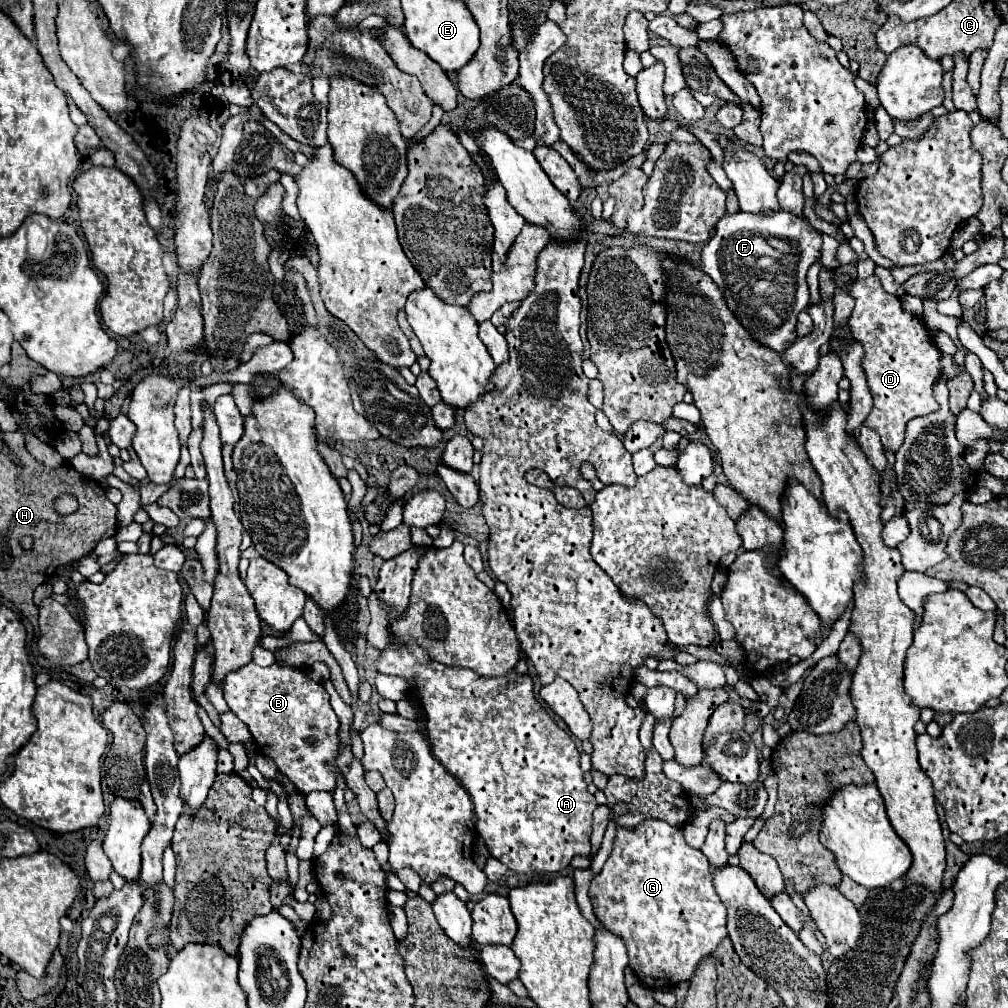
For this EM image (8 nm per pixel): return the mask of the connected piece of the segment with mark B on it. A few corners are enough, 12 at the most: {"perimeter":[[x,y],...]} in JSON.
{"perimeter":[[249,662],[225,700],[303,796],[335,790],[339,718],[303,668]]}

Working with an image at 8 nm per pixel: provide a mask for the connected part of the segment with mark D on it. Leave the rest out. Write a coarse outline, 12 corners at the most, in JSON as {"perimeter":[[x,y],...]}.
{"perimeter":[[875,276],[849,324],[875,402],[865,424],[897,452],[939,408],[939,350]]}

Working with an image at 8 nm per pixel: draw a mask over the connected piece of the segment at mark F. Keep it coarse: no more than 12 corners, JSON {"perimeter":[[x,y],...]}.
{"perimeter":[[727,214],[703,272],[783,354],[809,306],[821,234],[805,218]]}

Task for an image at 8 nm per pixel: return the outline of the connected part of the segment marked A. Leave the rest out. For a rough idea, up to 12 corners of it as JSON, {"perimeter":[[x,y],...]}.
{"perimeter":[[391,640],[435,758],[513,872],[591,852],[597,808],[529,676]]}

